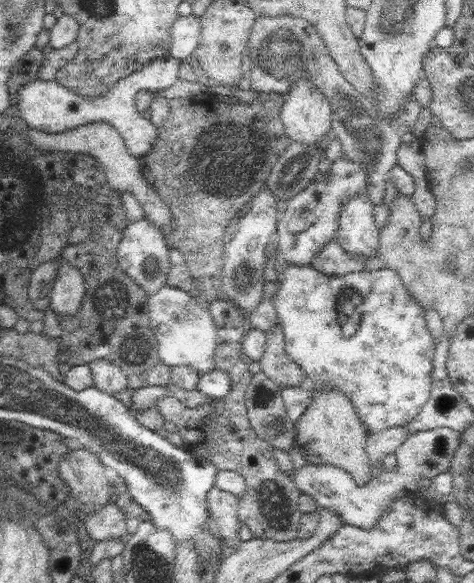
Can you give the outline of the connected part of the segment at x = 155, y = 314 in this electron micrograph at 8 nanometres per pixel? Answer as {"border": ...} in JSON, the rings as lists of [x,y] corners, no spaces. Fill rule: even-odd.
{"border":[[[161,286],[159,292],[147,298],[149,308],[149,326],[151,334],[157,342],[157,358],[161,364],[175,368],[175,366],[189,366],[199,376],[215,370],[213,368],[213,352],[215,352],[215,330],[211,324],[207,304],[189,288],[175,288],[175,286]]]}

